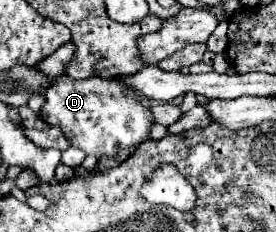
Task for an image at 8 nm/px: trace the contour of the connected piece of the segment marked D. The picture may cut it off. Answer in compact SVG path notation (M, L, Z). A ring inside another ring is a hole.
M69 75L57 77L47 89L45 105L39 115L47 125L59 125L73 147L79 147L85 155L95 155L97 159L115 159L123 149L139 147L143 141L149 139L149 131L155 125L151 109L137 99L135 91L131 91L131 87L123 79L103 79L99 75L91 75L87 79L71 79Z

